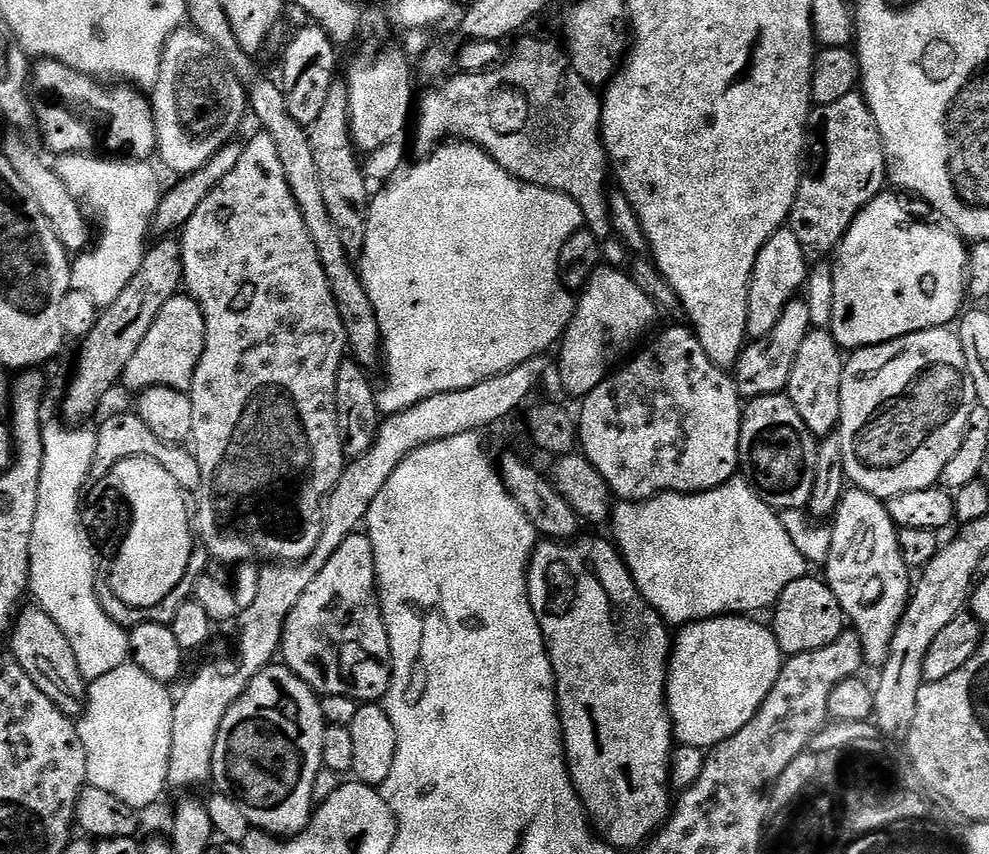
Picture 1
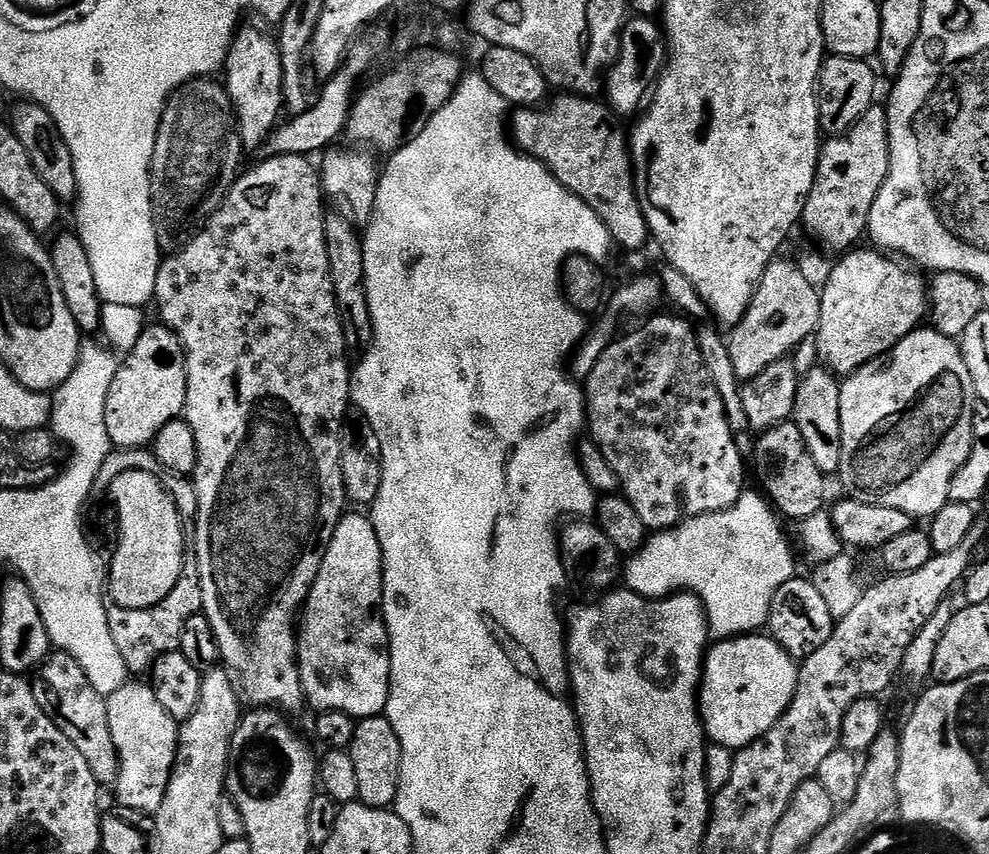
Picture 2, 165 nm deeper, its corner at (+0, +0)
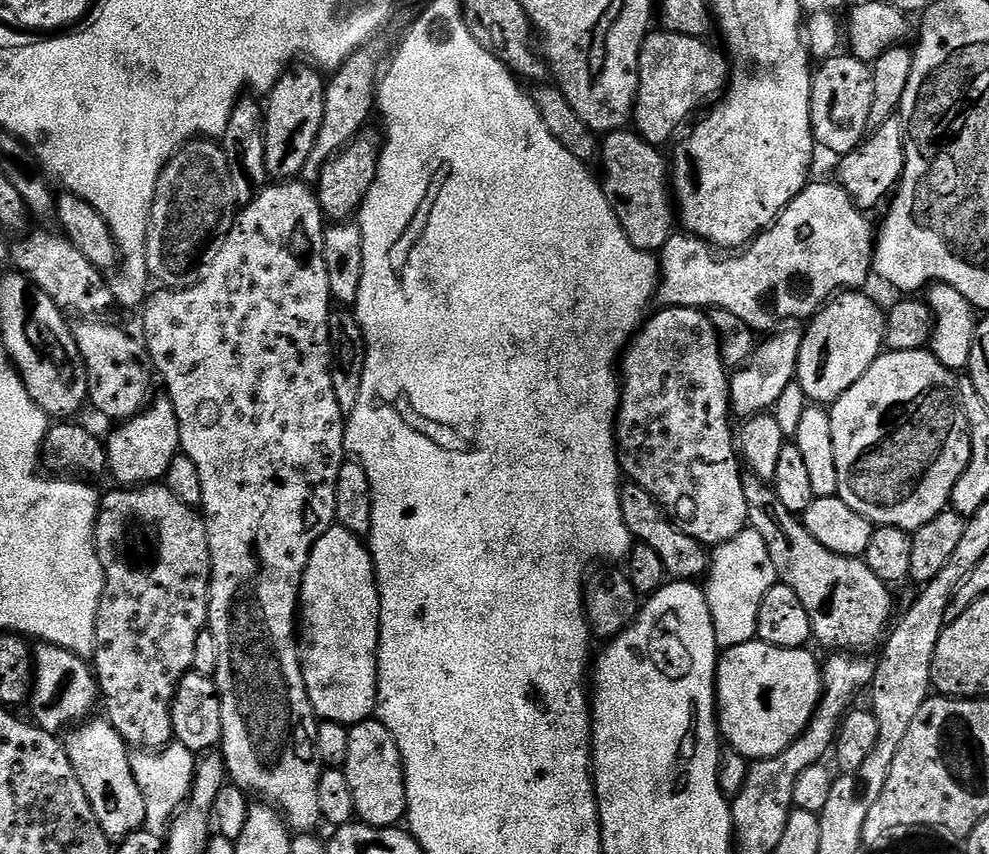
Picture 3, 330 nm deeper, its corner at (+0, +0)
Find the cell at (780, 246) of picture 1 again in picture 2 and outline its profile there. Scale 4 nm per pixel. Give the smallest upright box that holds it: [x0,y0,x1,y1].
[727,258,820,382]

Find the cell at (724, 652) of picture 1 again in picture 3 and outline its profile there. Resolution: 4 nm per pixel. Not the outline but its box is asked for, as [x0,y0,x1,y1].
[716,638,824,761]

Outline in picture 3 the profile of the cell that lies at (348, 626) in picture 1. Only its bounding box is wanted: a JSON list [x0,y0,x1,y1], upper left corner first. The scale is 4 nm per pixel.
[298,528,380,726]

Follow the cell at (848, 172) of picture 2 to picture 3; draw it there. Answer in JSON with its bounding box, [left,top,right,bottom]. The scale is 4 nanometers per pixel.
[838,118,904,210]

